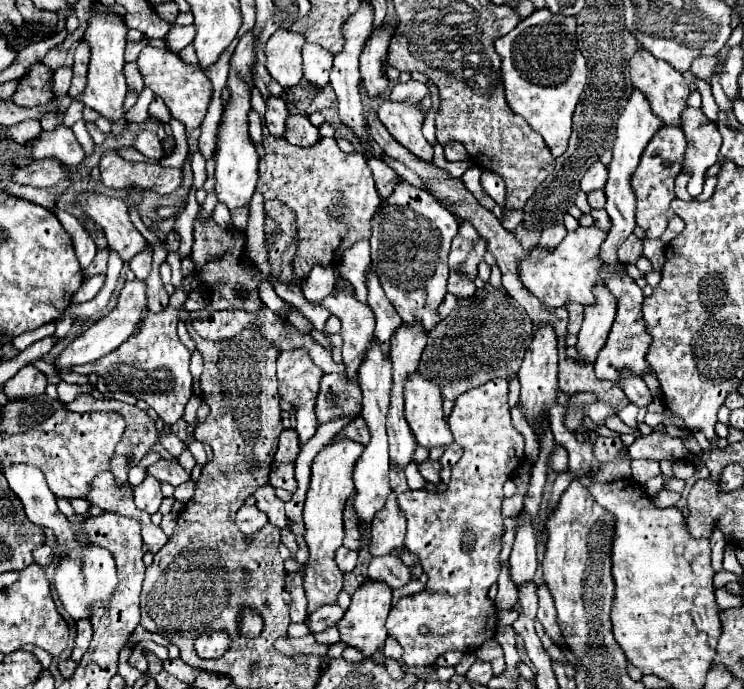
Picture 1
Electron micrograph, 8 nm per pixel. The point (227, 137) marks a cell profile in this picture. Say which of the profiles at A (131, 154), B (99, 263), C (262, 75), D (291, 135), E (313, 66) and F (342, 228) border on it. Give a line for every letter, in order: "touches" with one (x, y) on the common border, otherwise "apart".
A: apart
B: apart
C: touches (253, 64)
D: apart
E: apart
F: touches (258, 175)

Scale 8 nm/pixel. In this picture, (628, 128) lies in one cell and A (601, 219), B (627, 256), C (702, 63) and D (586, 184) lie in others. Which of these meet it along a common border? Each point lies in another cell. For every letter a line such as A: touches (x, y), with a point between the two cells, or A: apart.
A: touches (609, 218)
B: touches (619, 247)
C: apart
D: touches (607, 177)

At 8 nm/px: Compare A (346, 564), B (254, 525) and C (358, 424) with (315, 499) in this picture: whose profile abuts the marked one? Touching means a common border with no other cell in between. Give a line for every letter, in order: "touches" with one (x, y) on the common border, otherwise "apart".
A: touches (335, 560)
B: apart
C: touches (352, 439)

